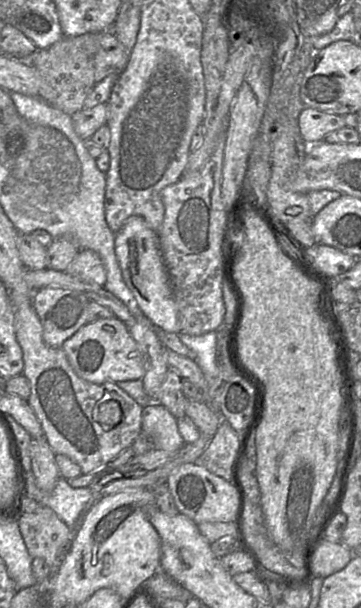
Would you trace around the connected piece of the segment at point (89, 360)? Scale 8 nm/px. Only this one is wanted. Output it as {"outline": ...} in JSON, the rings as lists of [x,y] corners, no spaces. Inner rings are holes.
{"outline":[[[116,316],[85,324],[61,348],[75,373],[91,383],[142,380],[146,374],[142,350],[130,334],[127,324]]]}

